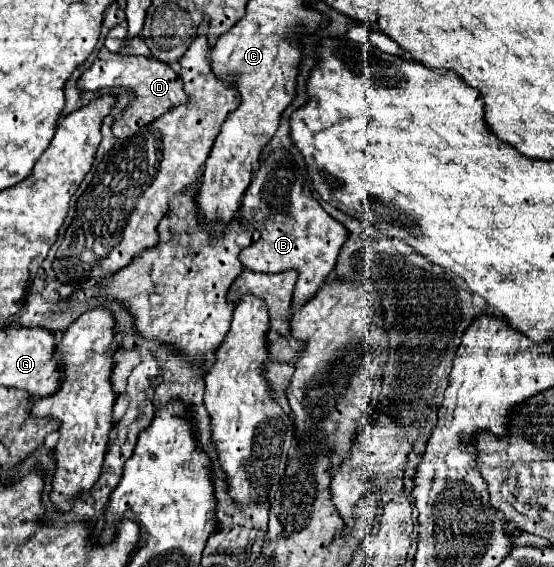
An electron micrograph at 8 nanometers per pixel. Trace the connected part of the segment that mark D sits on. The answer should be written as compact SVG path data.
M102 48L92 64L90 70L84 72L84 76L80 78L78 86L82 90L100 90L100 88L114 88L114 86L126 86L132 88L136 92L136 100L126 108L122 120L116 120L112 126L112 132L116 138L124 140L134 136L142 126L154 122L156 118L160 118L164 112L170 112L172 108L186 104L190 98L184 92L184 82L180 80L180 76L164 62L154 60L154 58L144 58L144 56L122 56L122 54L114 54L108 52L106 48Z

